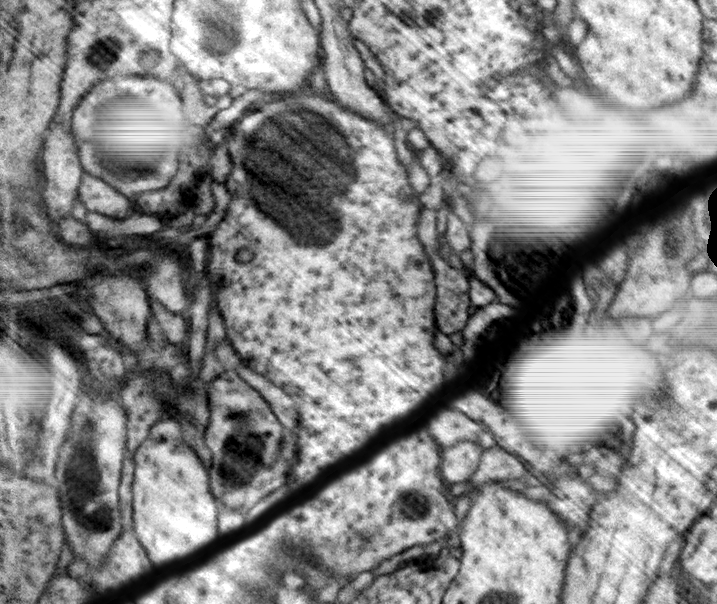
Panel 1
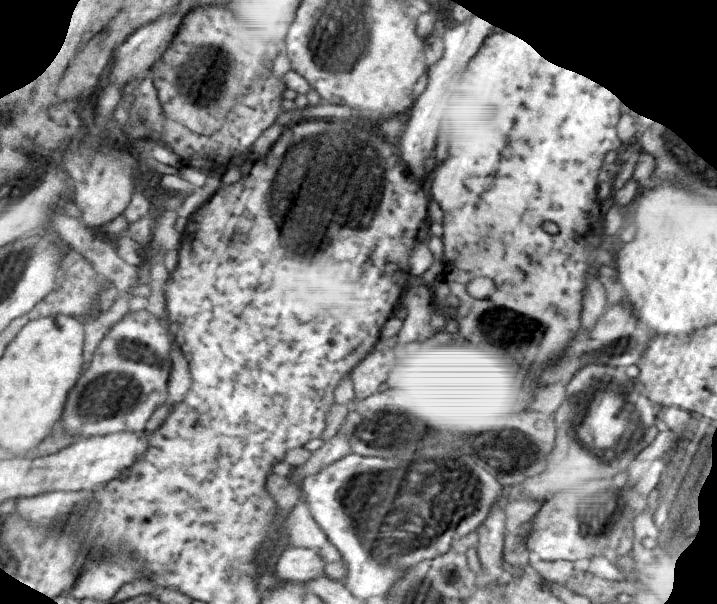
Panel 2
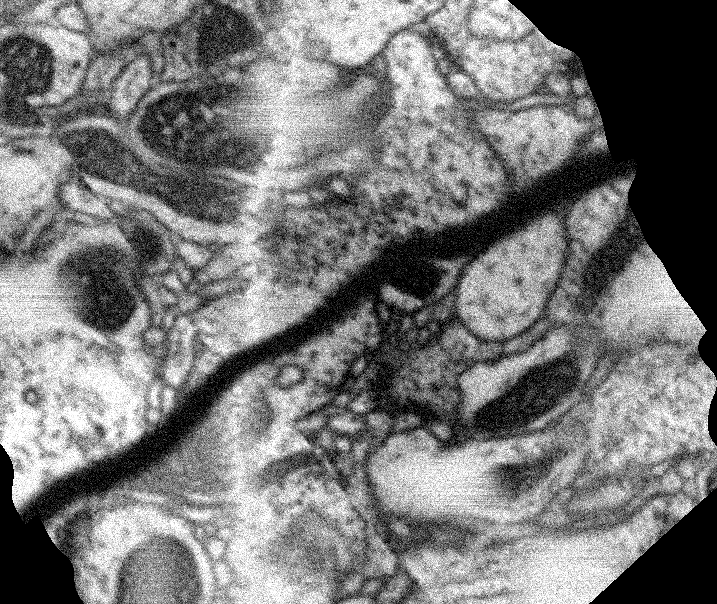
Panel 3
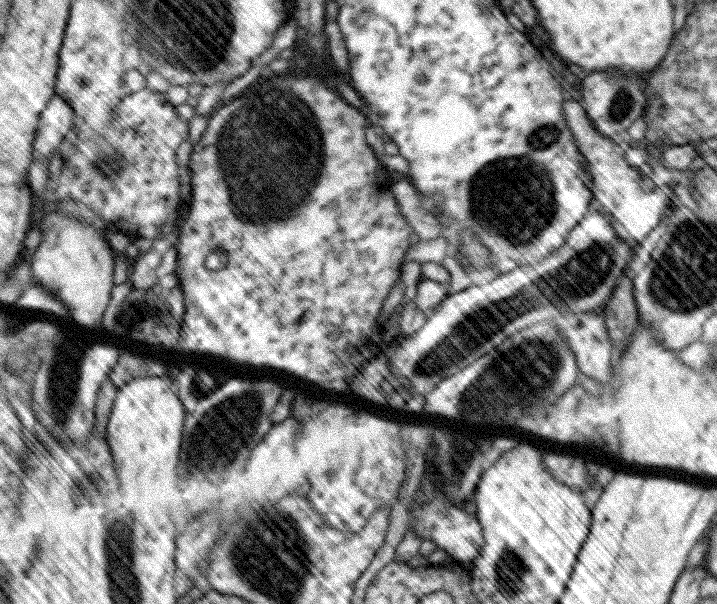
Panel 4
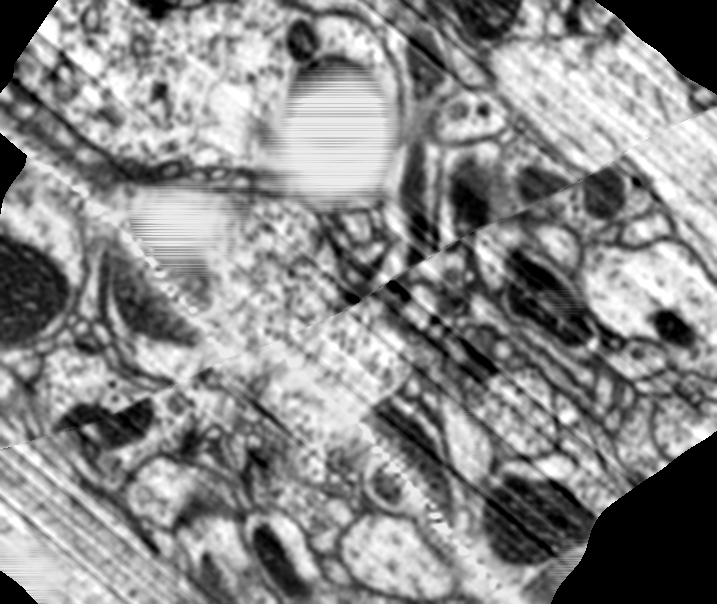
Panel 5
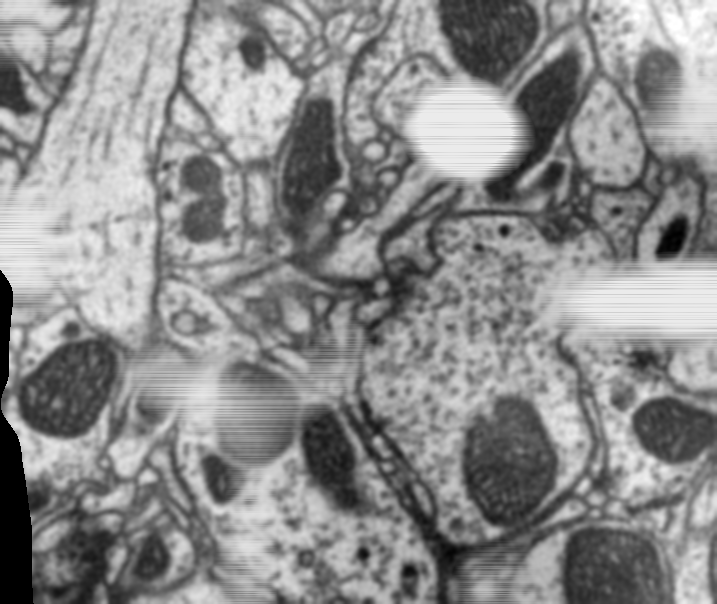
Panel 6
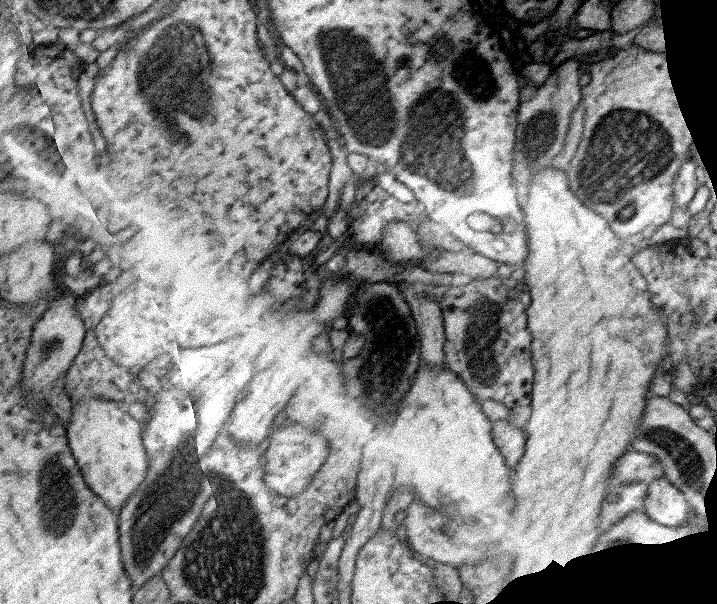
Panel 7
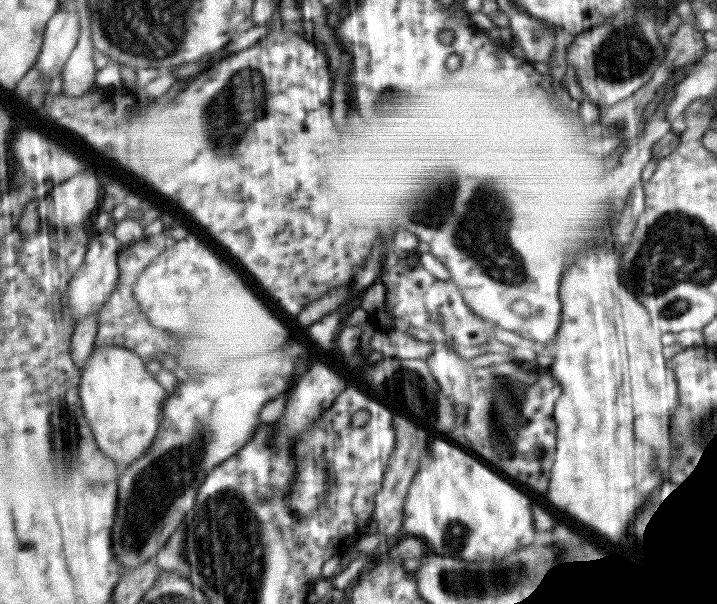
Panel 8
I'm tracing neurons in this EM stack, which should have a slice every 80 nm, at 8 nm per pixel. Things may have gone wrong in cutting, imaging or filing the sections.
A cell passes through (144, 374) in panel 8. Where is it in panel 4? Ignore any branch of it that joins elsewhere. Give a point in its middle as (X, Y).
(147, 429)

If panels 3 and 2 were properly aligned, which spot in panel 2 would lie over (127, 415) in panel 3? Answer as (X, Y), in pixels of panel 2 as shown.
(457, 236)

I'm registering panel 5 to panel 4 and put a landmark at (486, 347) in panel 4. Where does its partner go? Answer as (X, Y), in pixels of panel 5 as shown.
(433, 198)

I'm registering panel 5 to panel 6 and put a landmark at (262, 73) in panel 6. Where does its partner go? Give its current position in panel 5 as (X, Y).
(636, 315)

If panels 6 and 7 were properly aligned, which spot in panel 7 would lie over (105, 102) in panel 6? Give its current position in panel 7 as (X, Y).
(588, 444)

